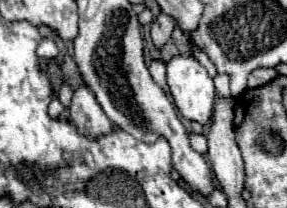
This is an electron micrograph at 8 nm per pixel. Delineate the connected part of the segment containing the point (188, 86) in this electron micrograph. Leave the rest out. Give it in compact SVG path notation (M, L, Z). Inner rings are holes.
M175 55L167 63L167 85L181 117L209 123L213 115L215 87L207 69L189 55Z

